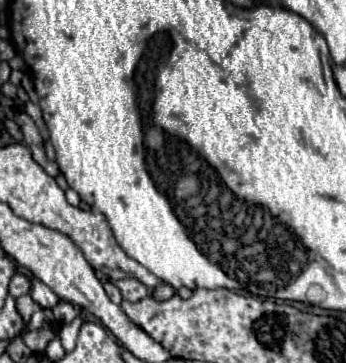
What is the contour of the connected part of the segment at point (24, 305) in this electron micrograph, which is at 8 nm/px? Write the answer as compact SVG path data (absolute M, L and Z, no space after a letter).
M24 294L22 298L16 298L16 310L18 310L18 314L22 314L22 320L26 322L26 326L30 322L30 302L32 302L30 294Z

